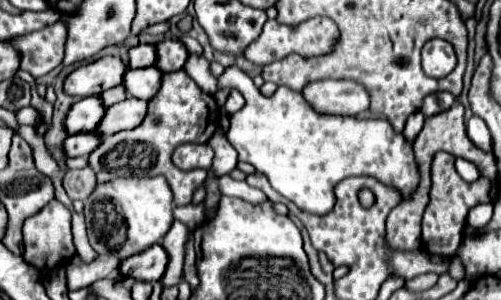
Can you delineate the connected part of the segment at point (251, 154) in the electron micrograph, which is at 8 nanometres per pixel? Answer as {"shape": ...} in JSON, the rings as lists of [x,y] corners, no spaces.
{"shape":[[[237,66],[225,70],[219,76],[219,88],[237,88],[243,98],[245,106],[231,116],[231,126],[227,130],[227,140],[239,154],[239,162],[249,162],[257,168],[257,172],[265,174],[271,186],[285,196],[287,200],[295,202],[301,210],[311,214],[327,214],[335,204],[333,188],[341,180],[349,176],[371,176],[385,186],[397,188],[403,200],[409,200],[411,194],[417,190],[421,182],[419,166],[413,154],[413,144],[405,140],[401,132],[395,132],[387,120],[381,118],[355,118],[355,116],[335,116],[335,114],[319,114],[315,112],[309,102],[305,102],[303,94],[279,86],[273,96],[263,96],[253,80],[241,72]]]}

